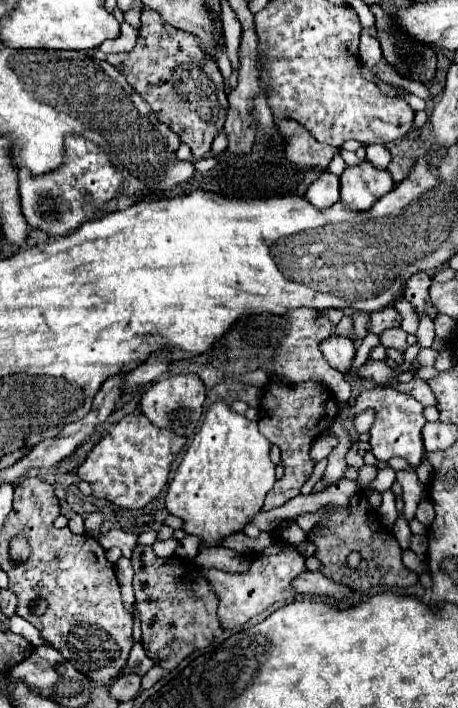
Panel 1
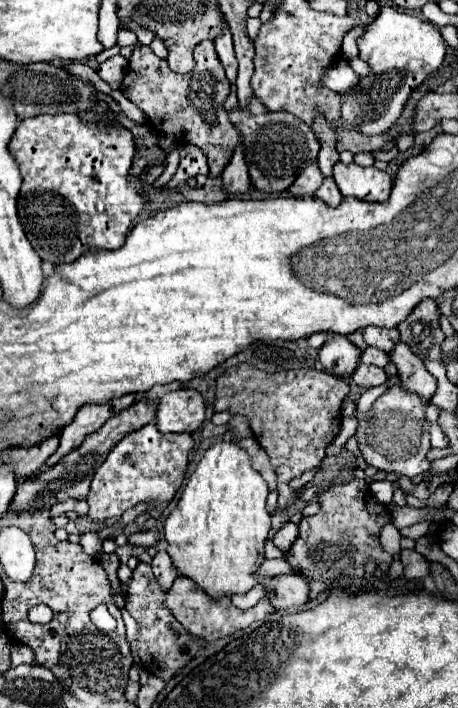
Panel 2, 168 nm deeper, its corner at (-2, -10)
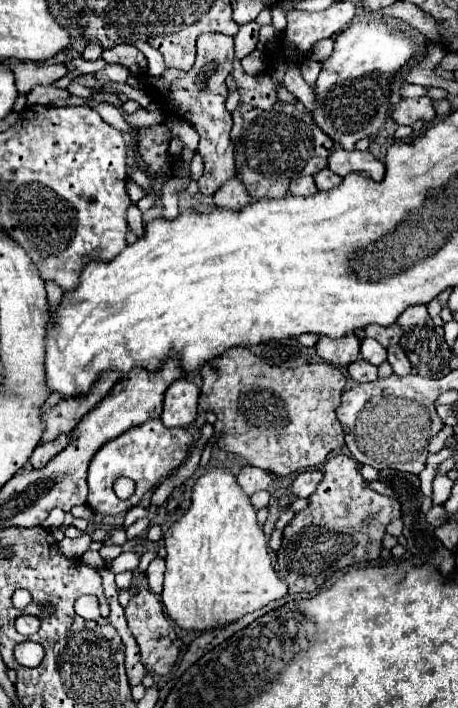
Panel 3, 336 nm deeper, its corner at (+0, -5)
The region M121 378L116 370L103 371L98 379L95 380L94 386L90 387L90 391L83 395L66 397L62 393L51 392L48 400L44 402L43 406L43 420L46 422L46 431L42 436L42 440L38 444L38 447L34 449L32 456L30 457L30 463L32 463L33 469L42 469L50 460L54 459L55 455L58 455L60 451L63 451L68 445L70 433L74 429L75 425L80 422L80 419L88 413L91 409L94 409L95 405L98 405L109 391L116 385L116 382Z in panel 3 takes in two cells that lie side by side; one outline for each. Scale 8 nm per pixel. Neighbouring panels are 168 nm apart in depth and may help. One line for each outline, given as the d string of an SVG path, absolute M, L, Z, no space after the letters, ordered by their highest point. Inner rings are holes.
M116 370L103 371L90 391L83 395L66 397L62 393L51 392L43 406L47 428L40 443L54 441L61 434L70 436L80 419L108 395L120 378L121 374Z
M61 434L54 441L39 443L29 460L33 469L44 468L50 460L54 459L55 455L67 447L68 442L69 436Z

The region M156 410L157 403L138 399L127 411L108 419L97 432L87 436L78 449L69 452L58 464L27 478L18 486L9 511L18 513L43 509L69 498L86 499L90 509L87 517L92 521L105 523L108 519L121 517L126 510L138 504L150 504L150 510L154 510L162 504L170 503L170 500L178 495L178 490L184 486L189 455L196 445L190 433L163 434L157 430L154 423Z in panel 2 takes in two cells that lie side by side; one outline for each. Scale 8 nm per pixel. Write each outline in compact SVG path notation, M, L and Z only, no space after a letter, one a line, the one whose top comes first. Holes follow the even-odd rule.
M138 399L127 411L120 412L119 415L108 419L107 423L104 423L97 432L87 436L87 439L84 440L83 444L80 444L78 449L69 452L58 464L49 467L45 472L37 473L34 477L27 478L22 485L18 486L15 492L15 499L13 499L9 511L15 513L25 512L25 510L51 507L53 504L64 502L64 500L69 500L69 498L85 499L96 470L110 454L110 450L124 436L131 434L134 430L139 430L146 424L153 423L156 410L157 403Z
M154 422L124 436L110 450L110 454L104 459L92 478L88 495L85 498L90 509L87 517L92 521L105 523L108 519L121 517L126 510L134 508L138 504L150 504L150 510L154 510L162 504L170 503L170 500L178 495L178 490L184 486L189 455L194 448L196 448L196 445L190 433L163 434L157 430Z

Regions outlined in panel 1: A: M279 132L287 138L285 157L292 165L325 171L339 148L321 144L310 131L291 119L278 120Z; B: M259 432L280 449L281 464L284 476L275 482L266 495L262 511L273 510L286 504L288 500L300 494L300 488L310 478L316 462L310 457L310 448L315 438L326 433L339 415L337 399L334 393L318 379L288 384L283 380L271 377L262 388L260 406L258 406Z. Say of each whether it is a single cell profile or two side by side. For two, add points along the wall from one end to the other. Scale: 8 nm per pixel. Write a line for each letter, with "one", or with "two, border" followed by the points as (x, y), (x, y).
A: one
B: one

